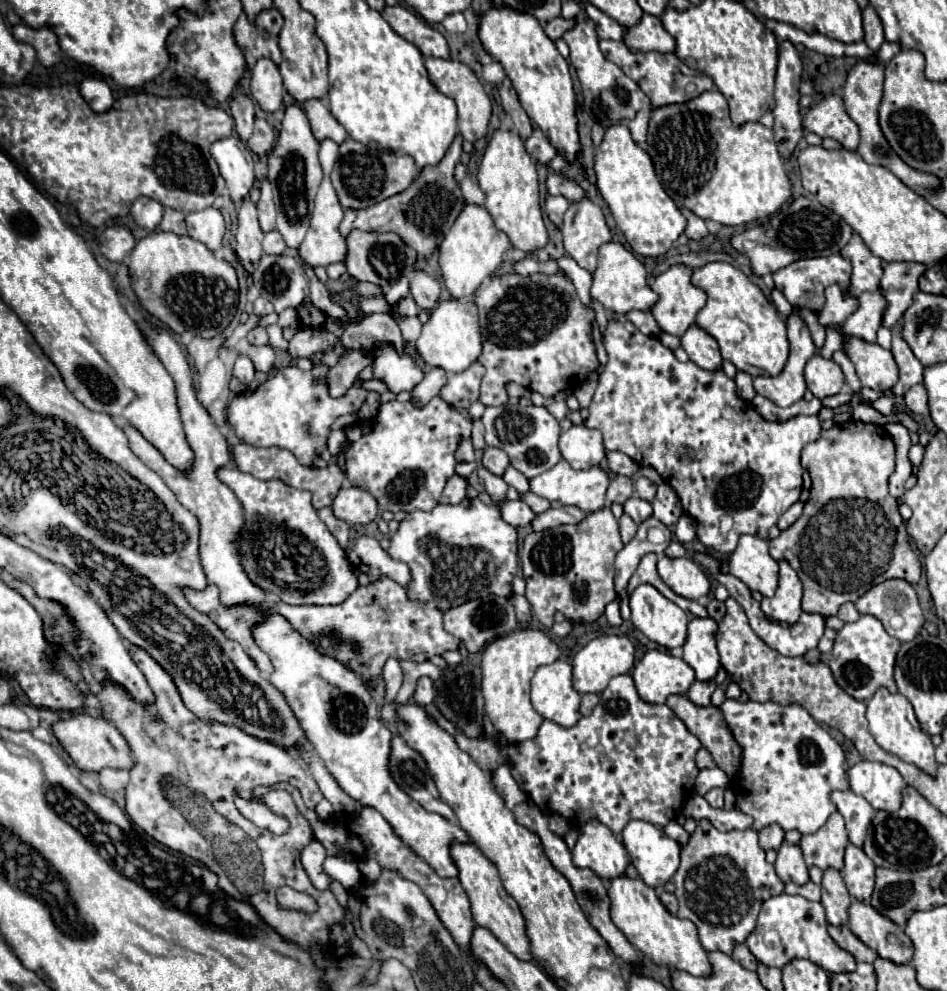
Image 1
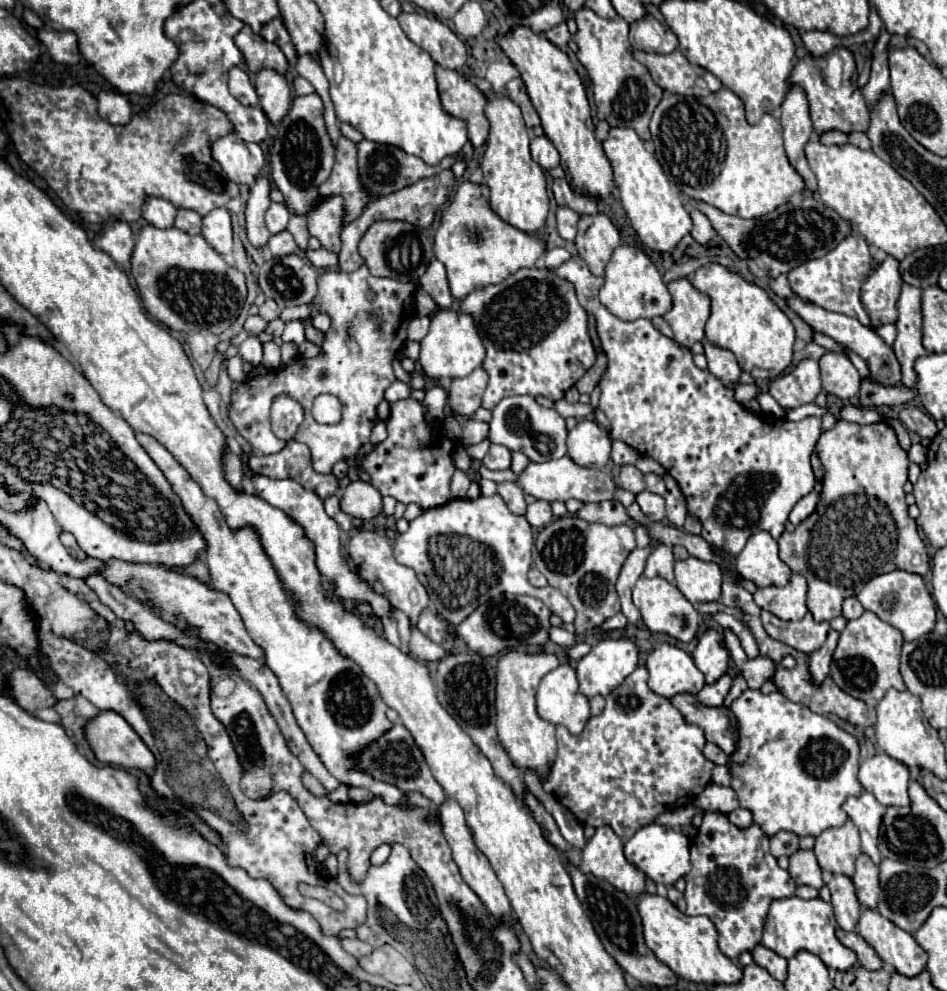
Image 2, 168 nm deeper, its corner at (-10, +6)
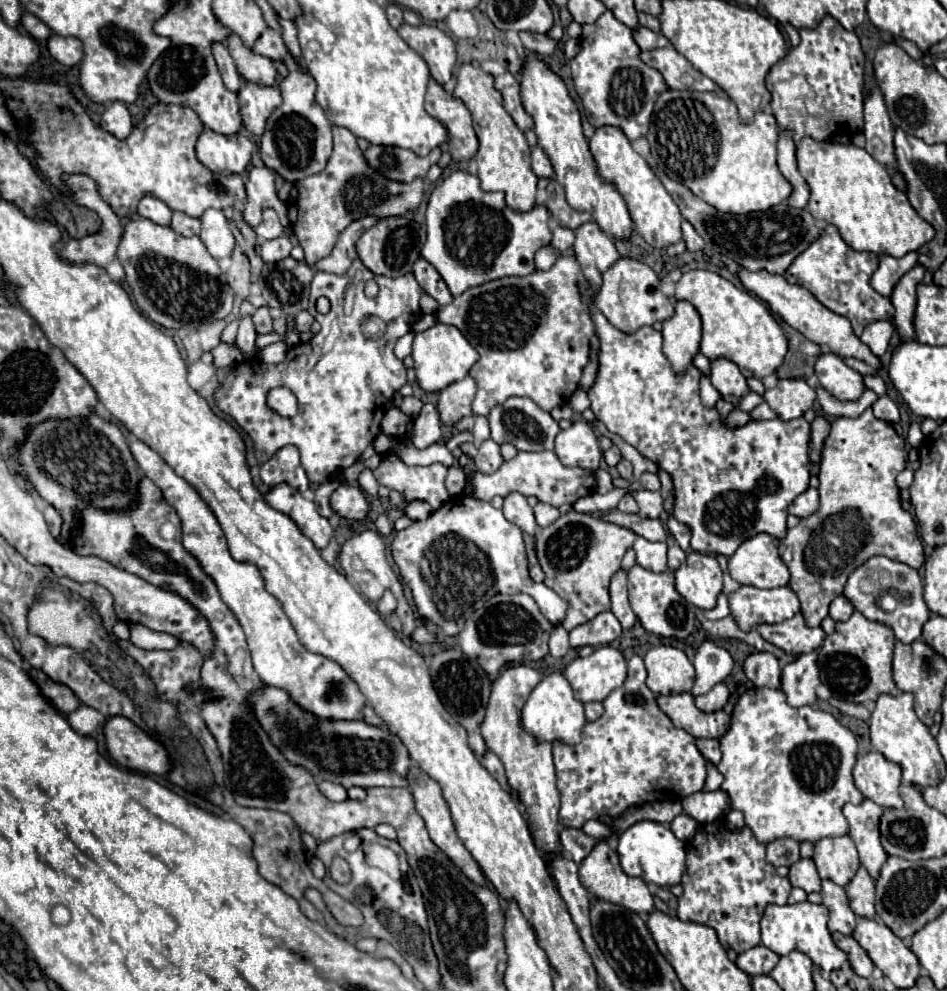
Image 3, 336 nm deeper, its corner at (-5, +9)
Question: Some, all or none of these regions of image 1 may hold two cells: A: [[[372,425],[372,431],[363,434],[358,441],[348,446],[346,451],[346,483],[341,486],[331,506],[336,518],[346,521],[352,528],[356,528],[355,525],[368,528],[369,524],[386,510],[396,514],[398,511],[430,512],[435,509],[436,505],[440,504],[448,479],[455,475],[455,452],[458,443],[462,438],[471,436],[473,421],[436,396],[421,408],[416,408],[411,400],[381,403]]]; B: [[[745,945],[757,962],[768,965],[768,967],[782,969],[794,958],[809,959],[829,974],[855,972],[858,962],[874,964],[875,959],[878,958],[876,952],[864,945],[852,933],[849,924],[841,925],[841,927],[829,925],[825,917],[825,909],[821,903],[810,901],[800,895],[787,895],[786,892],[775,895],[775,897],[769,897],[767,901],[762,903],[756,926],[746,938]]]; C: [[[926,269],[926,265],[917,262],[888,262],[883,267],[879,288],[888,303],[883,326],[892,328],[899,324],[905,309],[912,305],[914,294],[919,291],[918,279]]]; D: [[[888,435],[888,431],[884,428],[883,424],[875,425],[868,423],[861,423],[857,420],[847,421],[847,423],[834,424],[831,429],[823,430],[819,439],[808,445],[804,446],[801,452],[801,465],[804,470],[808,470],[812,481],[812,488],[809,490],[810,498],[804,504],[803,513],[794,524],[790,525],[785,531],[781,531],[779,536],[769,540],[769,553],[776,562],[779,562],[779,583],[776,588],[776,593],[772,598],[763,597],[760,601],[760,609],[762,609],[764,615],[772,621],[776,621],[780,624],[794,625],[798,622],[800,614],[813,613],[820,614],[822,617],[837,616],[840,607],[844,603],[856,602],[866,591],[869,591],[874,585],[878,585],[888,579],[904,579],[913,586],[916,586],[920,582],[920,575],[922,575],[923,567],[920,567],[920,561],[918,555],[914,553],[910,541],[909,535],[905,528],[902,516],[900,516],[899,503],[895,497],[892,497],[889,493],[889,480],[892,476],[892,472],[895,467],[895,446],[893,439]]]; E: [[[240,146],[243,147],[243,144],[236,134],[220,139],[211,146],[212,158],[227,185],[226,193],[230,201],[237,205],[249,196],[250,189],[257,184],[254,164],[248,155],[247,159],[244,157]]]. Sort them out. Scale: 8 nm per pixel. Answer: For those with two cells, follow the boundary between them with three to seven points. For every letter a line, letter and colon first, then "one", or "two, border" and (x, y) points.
A: two, border (346, 483), (348, 482), (353, 486), (367, 490), (375, 499), (377, 509), (380, 512)
B: two, border (829, 925), (826, 929), (829, 936), (857, 962)
C: one
D: two, border (779, 562), (784, 560), (795, 572), (802, 584), (800, 608), (803, 611)
E: one

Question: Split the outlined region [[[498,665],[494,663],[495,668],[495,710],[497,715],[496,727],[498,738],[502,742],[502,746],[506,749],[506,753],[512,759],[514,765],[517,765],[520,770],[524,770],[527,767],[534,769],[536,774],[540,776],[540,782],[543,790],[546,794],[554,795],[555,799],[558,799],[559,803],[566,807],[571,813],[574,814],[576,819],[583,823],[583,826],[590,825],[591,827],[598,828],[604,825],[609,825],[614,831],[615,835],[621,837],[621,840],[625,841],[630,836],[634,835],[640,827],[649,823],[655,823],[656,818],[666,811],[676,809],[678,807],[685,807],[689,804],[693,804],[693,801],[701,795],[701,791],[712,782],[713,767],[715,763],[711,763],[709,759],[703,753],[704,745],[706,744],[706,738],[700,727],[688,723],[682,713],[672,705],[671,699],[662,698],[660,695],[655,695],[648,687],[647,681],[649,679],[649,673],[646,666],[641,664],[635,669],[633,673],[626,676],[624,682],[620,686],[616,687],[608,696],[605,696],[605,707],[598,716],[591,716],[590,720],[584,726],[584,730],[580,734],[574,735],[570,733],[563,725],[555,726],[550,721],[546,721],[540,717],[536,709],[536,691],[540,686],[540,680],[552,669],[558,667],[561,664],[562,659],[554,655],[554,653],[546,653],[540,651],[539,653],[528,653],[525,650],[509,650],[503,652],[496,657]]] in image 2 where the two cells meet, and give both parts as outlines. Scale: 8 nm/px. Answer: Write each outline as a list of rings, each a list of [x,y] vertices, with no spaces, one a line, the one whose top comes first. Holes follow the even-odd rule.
[[[509,650],[496,657],[495,710],[498,738],[514,765],[520,770],[527,767],[544,776],[551,767],[557,753],[555,725],[540,717],[536,709],[536,691],[540,680],[561,664],[562,659],[554,653],[528,653],[525,650]]]
[[[641,664],[635,669],[633,673],[626,676],[624,682],[620,686],[616,687],[608,696],[605,696],[605,707],[598,716],[591,716],[590,720],[584,726],[584,730],[580,734],[574,735],[570,733],[563,725],[555,726],[555,737],[557,740],[557,753],[554,761],[551,764],[547,774],[540,777],[540,782],[543,790],[546,794],[554,795],[555,799],[558,799],[559,803],[566,807],[571,813],[574,814],[576,819],[583,823],[583,826],[590,825],[591,827],[598,828],[604,825],[609,825],[614,831],[615,835],[621,837],[621,840],[625,841],[630,836],[634,835],[640,827],[649,823],[655,823],[656,818],[666,811],[676,809],[678,807],[685,807],[689,804],[693,804],[693,801],[701,795],[701,791],[712,782],[713,767],[715,763],[711,763],[709,759],[703,753],[704,745],[706,744],[706,738],[700,727],[688,723],[682,713],[672,705],[671,699],[662,698],[660,695],[655,695],[648,687],[647,681],[649,679],[649,673],[646,666]]]

